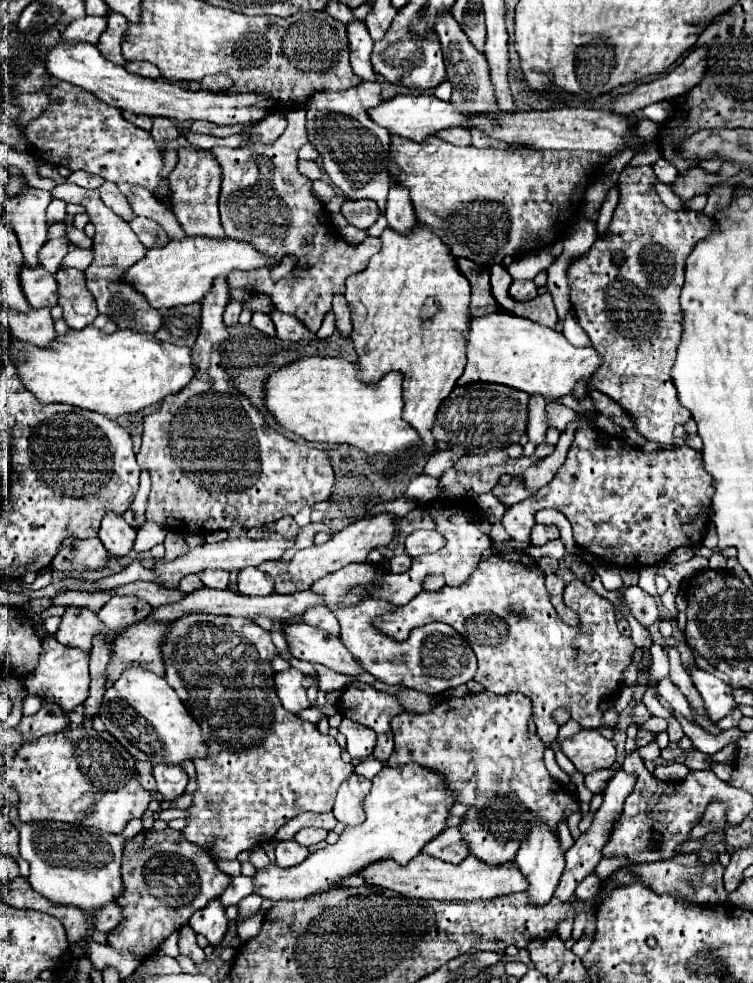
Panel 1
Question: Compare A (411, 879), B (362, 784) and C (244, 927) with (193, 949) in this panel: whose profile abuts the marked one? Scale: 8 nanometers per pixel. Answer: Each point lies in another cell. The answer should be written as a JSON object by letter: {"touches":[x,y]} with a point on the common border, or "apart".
{"A":"apart","B":"apart","C":"apart"}

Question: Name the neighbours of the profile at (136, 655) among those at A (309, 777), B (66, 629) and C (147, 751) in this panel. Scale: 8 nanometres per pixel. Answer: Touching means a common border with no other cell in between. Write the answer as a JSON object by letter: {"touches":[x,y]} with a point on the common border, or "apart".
{"A":{"touches":[160,650]},"B":{"touches":[118,636]},"C":{"touches":[141,668]}}

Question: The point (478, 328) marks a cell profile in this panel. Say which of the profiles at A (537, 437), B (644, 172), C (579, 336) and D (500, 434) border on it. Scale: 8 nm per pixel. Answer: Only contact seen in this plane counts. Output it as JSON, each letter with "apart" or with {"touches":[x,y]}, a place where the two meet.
{"A":{"touches":[542,395]},"B":{"touches":[599,367]},"C":{"touches":[571,343]},"D":{"touches":[497,383]}}

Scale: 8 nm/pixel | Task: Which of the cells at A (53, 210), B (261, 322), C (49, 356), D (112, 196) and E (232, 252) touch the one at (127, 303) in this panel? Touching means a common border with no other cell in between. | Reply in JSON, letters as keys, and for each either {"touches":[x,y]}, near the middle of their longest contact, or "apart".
{"A":{"touches":[60,199]},"B":"apart","C":{"touches":[136,330]},"D":{"touches":[109,207]},"E":{"touches":[135,287]}}

